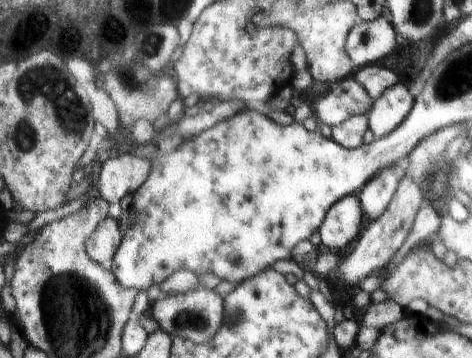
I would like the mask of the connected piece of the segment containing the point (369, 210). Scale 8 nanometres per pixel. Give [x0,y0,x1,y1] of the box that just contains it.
[357,164,404,221]

